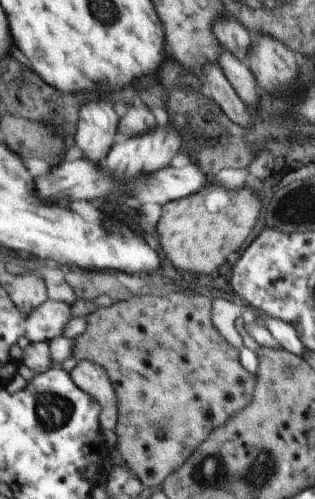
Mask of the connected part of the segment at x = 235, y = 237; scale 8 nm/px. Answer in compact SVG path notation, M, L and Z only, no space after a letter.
M209 184L199 193L187 199L173 200L161 207L161 217L156 223L157 243L175 269L182 269L191 275L209 277L225 257L243 245L251 233L259 213L257 197L242 189L227 190L219 185Z

